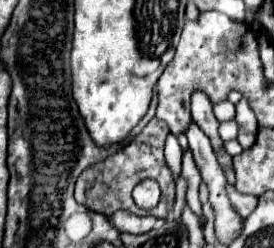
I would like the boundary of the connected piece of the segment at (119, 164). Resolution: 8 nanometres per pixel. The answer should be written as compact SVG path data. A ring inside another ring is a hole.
M152 118L148 122L148 126L122 150L118 150L114 156L110 156L108 160L94 164L90 168L86 168L78 182L76 182L76 192L74 198L76 202L84 204L88 210L92 212L100 212L104 214L108 220L114 216L114 212L118 210L126 210L132 214L152 214L156 218L166 218L168 210L172 208L174 200L176 200L176 190L174 190L174 176L172 170L168 168L166 160L164 160L164 140L166 140L166 124L158 118ZM146 178L152 178L160 184L162 190L162 198L158 208L152 208L148 212L142 212L134 200L132 200L132 190Z

